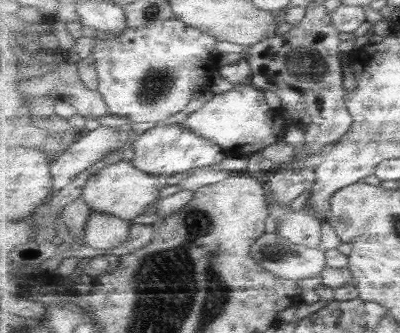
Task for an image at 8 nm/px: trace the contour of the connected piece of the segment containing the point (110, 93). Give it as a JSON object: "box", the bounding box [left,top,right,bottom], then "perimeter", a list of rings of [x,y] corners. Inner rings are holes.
{"box":[92,19,220,122],"perimeter":[[[170,19],[161,24],[151,24],[139,29],[129,29],[113,40],[98,41],[92,49],[98,77],[97,92],[103,96],[110,114],[136,122],[166,122],[183,117],[193,98],[205,94],[215,76],[220,72],[217,42],[212,35],[188,26],[179,20]]]}

